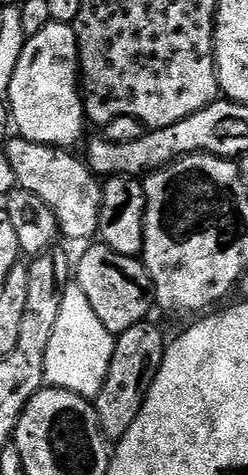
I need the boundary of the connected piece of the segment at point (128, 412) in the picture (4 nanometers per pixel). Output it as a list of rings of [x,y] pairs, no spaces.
[[[143,322],[117,333],[108,378],[104,378],[100,394],[92,401],[102,433],[114,442],[121,440],[132,422],[136,422],[168,347],[167,337],[162,337],[161,330],[150,323]]]

